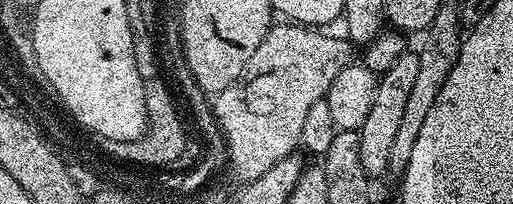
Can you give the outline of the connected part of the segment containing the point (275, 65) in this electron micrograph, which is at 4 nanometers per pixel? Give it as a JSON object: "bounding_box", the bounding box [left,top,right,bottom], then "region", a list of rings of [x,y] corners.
{"bounding_box":[211,23,356,182],"region":[[[274,23],[263,42],[259,42],[241,78],[230,88],[224,88],[222,92],[216,93],[211,104],[218,126],[224,132],[228,159],[233,159],[237,163],[237,172],[245,182],[259,178],[259,174],[267,174],[267,170],[271,170],[275,162],[298,151],[303,134],[303,122],[307,122],[307,110],[311,110],[311,106],[315,106],[317,100],[325,99],[335,74],[354,63],[356,57],[356,45],[346,37],[328,36],[325,33],[328,31],[318,30],[307,24],[280,23]]]}

